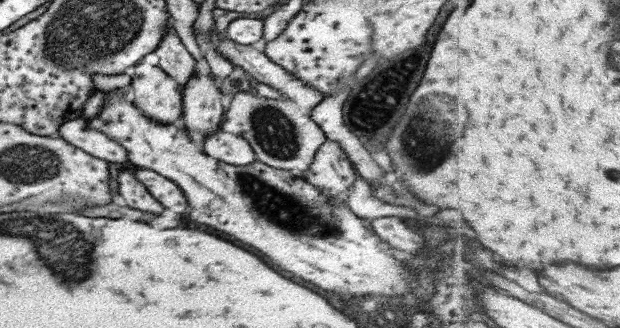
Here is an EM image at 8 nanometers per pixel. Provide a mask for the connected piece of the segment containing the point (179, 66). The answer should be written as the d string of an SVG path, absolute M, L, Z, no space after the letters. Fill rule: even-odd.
M167 24L165 34L153 54L159 57L159 66L174 78L183 90L195 72L196 60L186 50L181 39L173 33L171 24Z

